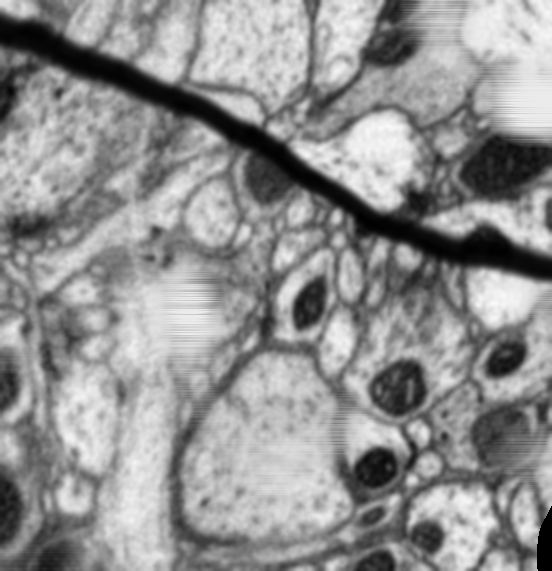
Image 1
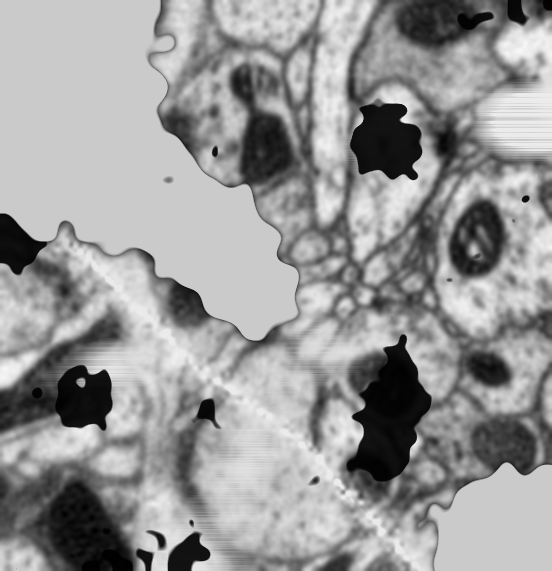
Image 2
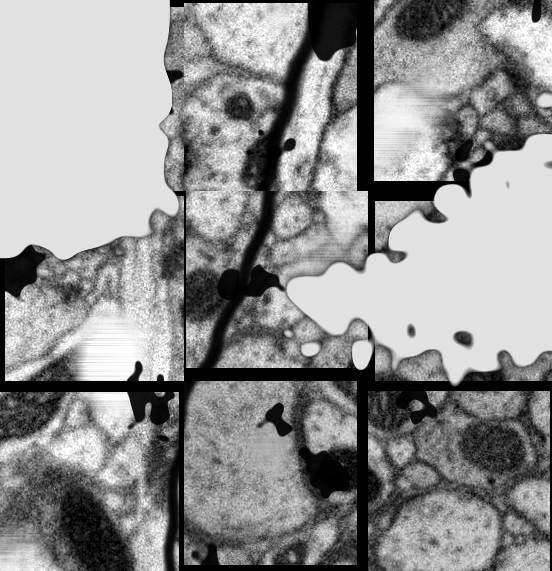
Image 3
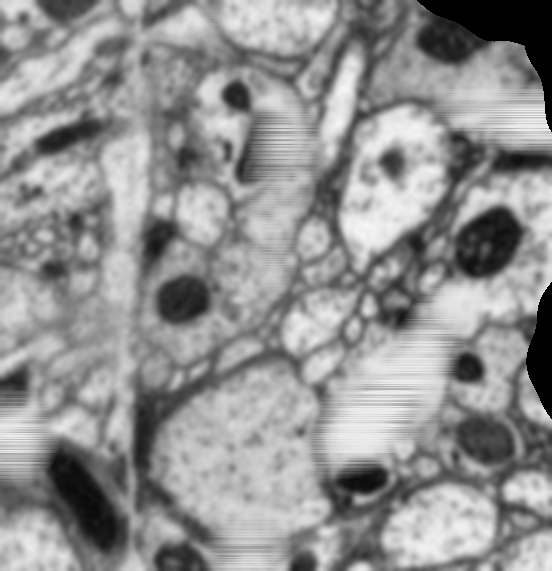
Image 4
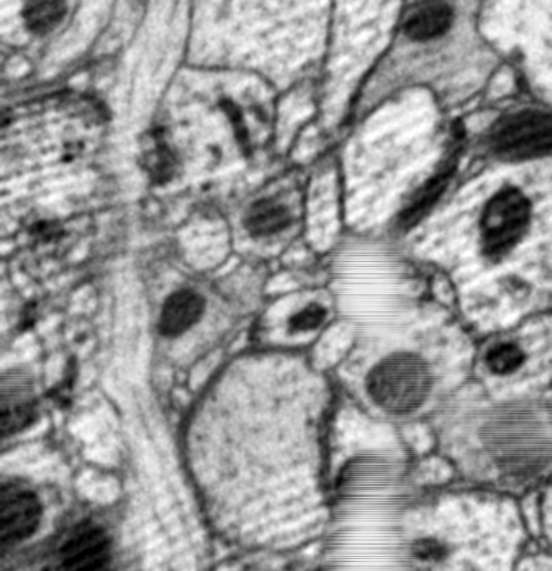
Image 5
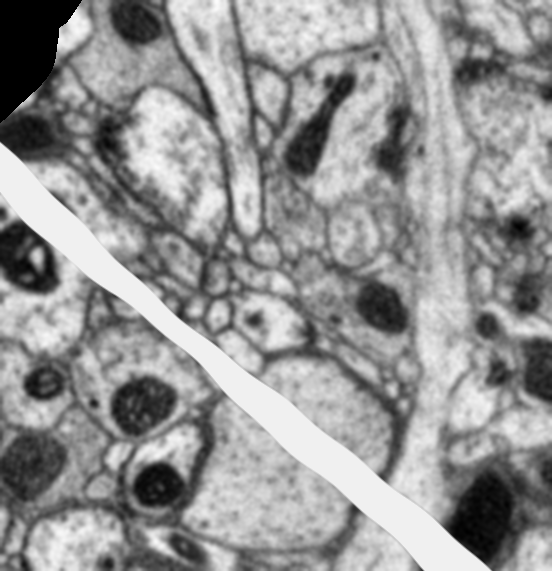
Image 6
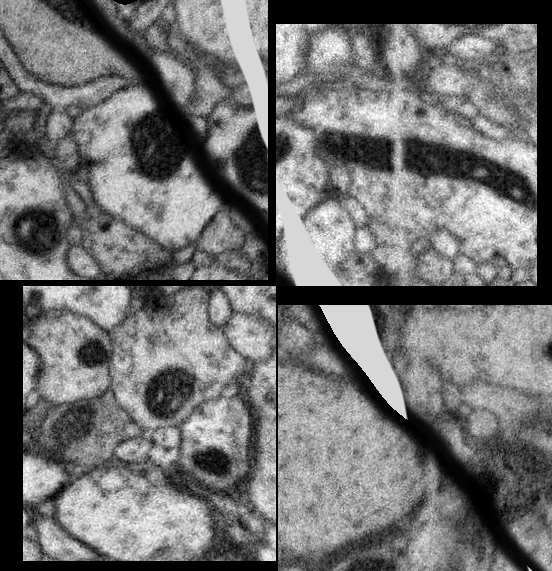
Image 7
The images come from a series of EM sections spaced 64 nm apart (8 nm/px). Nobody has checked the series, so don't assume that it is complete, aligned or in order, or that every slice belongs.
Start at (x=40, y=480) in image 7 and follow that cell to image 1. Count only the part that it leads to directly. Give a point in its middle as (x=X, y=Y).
(x=525, y=515)

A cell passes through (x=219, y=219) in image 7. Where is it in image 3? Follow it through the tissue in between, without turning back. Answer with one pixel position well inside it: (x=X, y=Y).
(x=312, y=242)

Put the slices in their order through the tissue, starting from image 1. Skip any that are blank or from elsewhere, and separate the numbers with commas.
1, 5, 6, 2, 3, 4, 7

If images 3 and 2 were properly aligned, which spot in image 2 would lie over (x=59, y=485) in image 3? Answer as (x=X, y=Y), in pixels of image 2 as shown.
(x=57, y=469)

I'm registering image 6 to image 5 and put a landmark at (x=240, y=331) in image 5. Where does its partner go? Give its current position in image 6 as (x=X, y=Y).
(x=328, y=336)

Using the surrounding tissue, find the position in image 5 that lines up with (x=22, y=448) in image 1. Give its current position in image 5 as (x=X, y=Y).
(x=36, y=458)

